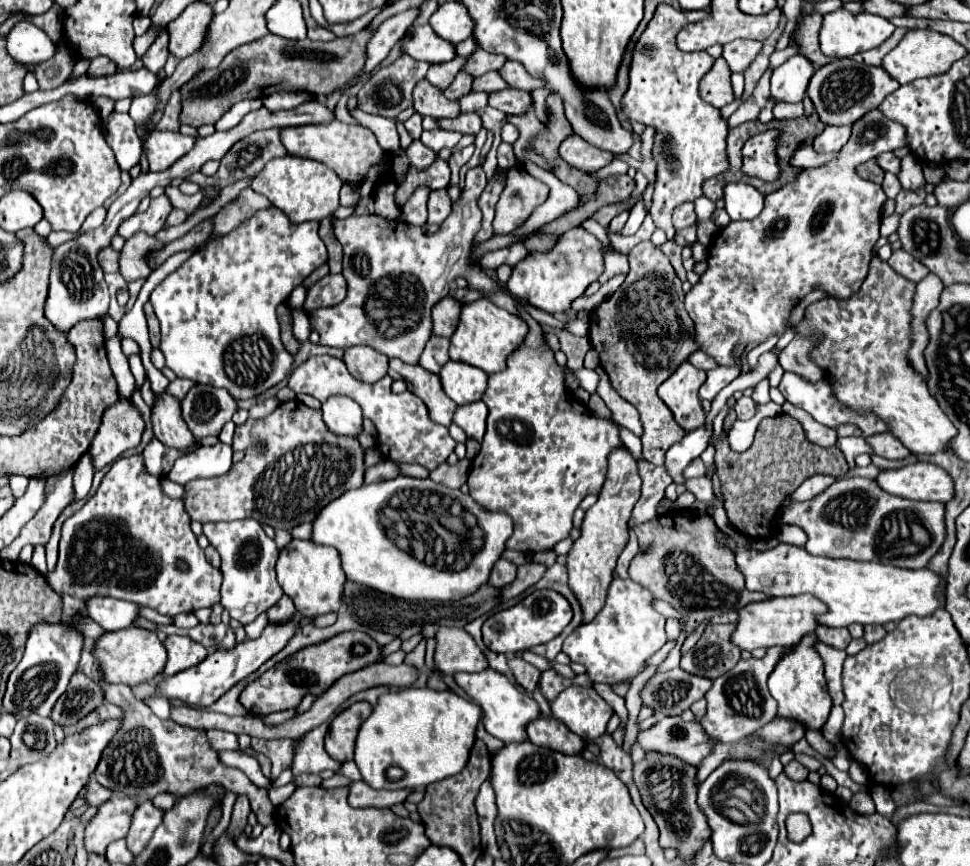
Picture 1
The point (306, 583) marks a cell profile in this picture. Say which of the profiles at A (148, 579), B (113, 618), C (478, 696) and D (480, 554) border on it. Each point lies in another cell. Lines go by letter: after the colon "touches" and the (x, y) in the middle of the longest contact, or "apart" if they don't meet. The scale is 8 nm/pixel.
A: apart
B: apart
C: apart
D: touches (338, 554)

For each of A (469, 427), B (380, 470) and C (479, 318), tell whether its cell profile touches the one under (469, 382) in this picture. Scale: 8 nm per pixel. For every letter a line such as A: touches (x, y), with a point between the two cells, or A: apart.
A: touches (469, 402)
B: apart
C: touches (470, 364)

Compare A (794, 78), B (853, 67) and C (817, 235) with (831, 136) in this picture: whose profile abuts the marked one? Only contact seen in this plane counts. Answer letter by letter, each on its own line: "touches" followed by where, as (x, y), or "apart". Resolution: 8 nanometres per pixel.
A: apart
B: touches (838, 125)
C: touches (847, 140)

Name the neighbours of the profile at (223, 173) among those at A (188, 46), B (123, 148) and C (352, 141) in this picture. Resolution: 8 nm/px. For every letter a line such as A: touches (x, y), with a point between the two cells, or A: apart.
A: apart
B: apart
C: touches (282, 143)

